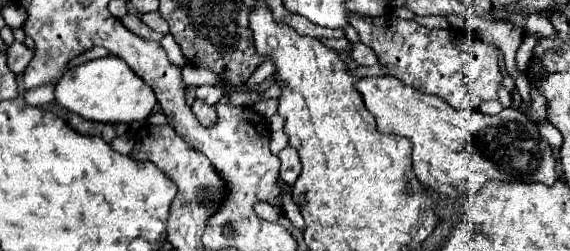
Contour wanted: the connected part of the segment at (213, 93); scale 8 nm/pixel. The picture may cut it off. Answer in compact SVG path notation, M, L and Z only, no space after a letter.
M198 86L196 88L196 98L204 100L208 106L214 106L220 102L220 98L224 98L224 88L222 86Z

